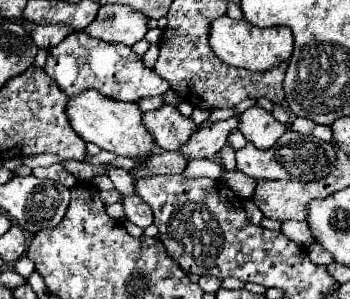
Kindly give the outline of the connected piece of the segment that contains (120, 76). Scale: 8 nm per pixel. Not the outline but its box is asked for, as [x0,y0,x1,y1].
[45,32,169,102]

